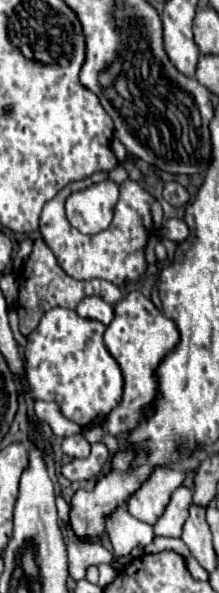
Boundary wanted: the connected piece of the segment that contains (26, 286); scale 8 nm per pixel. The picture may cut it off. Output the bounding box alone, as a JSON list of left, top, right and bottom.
[19,237,121,335]

